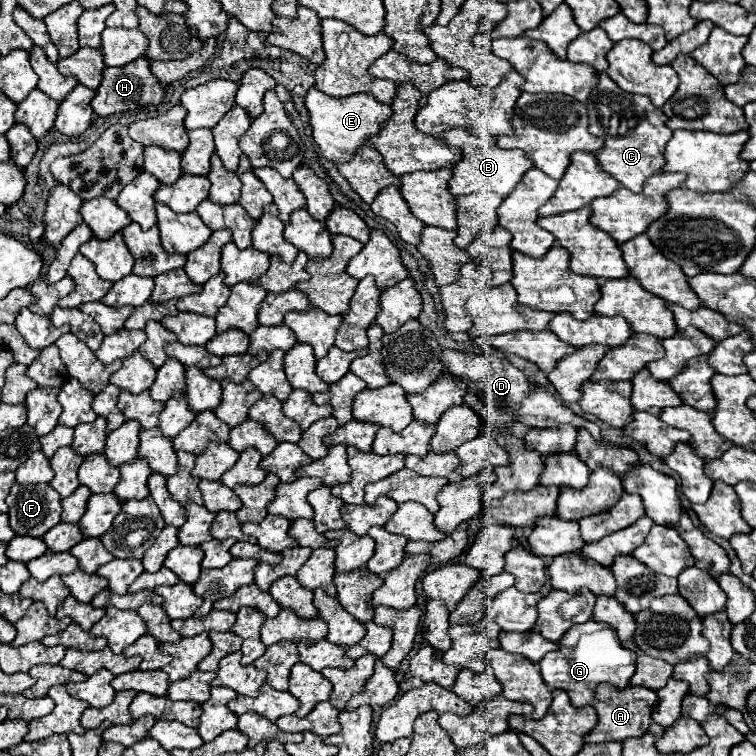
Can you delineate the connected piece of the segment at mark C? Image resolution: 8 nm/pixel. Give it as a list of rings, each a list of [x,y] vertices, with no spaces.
[[[596,73],[596,77],[598,85],[590,91],[586,101],[588,131],[594,137],[600,137],[604,147],[594,157],[604,173],[612,175],[632,193],[640,193],[642,183],[664,165],[664,149],[672,137],[672,131],[666,127],[666,115],[662,109],[652,107],[650,99],[644,99],[644,95],[628,95],[626,91],[620,91],[606,73]]]

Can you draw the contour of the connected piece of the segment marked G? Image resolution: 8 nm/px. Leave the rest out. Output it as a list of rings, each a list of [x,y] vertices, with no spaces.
[[[588,621],[584,625],[576,625],[566,631],[566,635],[558,643],[560,647],[540,661],[540,673],[548,687],[564,689],[570,697],[570,703],[578,707],[592,705],[596,699],[596,687],[600,683],[610,683],[616,689],[628,685],[630,677],[636,669],[636,653],[624,649],[616,639],[616,631],[612,631],[604,623]]]

